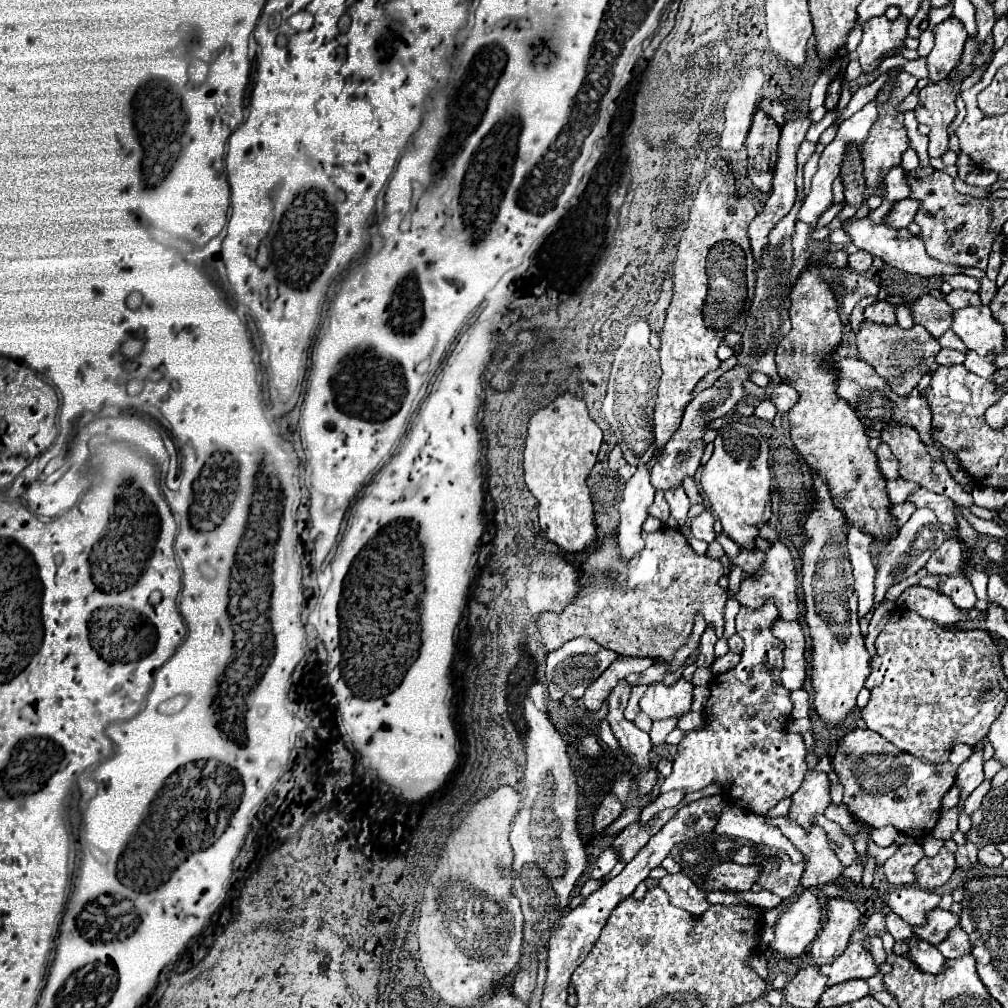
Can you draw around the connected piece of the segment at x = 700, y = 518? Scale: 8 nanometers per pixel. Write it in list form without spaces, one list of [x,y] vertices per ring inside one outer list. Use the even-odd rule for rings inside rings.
[[[703,511],[703,513],[699,513],[697,517],[693,517],[693,521],[691,521],[691,533],[693,533],[693,537],[711,543],[711,541],[715,539],[713,521],[715,521],[715,519],[713,519],[713,515],[711,515],[709,511]]]

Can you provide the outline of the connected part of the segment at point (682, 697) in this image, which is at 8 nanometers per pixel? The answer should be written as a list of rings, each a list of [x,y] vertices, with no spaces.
[[[681,677],[673,685],[665,683],[649,685],[639,705],[641,711],[647,713],[651,719],[667,719],[673,715],[689,713],[691,699],[693,699],[693,685]]]

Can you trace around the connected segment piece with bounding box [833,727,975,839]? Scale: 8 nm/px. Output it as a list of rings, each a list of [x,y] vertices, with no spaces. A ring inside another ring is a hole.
[[[855,727],[841,739],[833,755],[833,771],[845,787],[843,805],[855,821],[867,823],[873,829],[893,825],[899,833],[921,839],[931,833],[939,821],[941,799],[953,787],[957,767],[969,759],[973,751],[975,745],[957,743],[945,763],[933,765],[921,757],[899,751],[875,731]]]

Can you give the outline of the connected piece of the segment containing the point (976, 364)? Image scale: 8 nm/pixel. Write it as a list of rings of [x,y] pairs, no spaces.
[[[967,351],[967,359],[965,359],[965,367],[971,371],[971,373],[975,373],[975,375],[979,375],[979,377],[991,377],[995,371],[997,371],[997,367],[995,367],[995,355],[987,355],[987,357],[979,357],[977,353],[973,353],[973,351]]]

